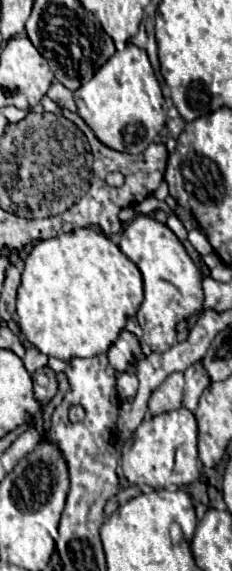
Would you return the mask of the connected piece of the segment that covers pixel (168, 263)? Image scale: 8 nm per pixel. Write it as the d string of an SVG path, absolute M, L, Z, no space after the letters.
M138 215L124 227L120 251L138 265L144 277L144 301L138 309L138 323L144 331L142 339L152 351L168 351L176 343L176 323L186 321L202 307L202 275L180 239L164 223L148 215Z

